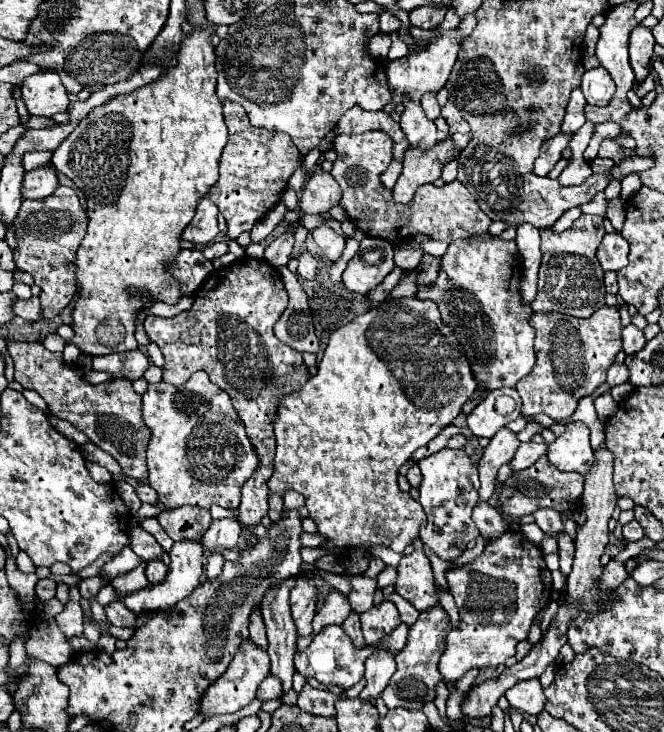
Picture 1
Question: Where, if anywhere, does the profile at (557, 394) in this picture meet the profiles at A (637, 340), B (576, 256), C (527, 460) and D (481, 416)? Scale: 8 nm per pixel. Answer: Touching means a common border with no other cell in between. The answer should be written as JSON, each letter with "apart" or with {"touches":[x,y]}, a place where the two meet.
{"A":{"touches":[621,338]},"B":{"touches":[569,314]},"C":"apart","D":{"touches":[519,394]}}

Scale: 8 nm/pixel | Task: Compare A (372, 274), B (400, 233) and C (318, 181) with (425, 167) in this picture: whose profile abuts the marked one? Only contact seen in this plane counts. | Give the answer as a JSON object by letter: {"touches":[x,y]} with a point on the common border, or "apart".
{"A":"apart","B":{"touches":[412,197]},"C":"apart"}

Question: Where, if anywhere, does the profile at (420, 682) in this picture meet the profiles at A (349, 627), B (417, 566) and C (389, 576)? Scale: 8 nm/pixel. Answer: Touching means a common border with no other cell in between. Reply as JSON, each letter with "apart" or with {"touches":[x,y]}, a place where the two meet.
{"A":"apart","B":{"touches":[429,609]},"C":"apart"}

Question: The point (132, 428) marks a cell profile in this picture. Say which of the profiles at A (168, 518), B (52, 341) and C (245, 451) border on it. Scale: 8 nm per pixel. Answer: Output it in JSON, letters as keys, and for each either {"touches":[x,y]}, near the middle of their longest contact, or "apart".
{"A":"apart","B":{"touches":[50,350]},"C":{"touches":[148,441]}}

